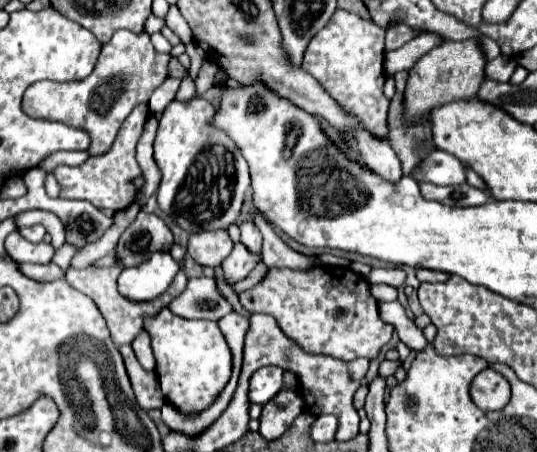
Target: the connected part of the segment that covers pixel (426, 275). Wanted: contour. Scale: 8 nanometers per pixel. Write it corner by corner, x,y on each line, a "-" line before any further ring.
418,269
418,273
416,273
416,277
420,279
420,281
428,281
428,283
436,283
436,281
448,281
448,273
444,273
444,271
432,271
432,269

